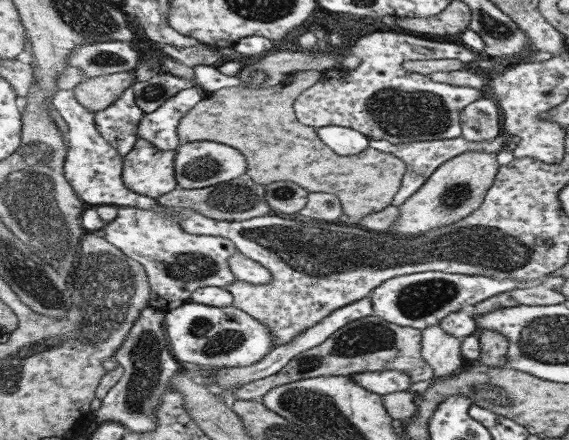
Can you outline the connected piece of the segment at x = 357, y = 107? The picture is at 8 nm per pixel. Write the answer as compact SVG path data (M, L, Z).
M386 29L355 39L349 53L361 59L358 66L352 70L340 66L322 72L322 77L296 98L293 108L300 123L314 128L327 125L349 127L371 139L382 139L393 144L452 139L462 136L460 114L464 107L485 96L485 93L479 89L438 83L427 75L412 73L402 68L404 62L416 59L459 59L467 64L481 59L480 54L454 42L431 40L412 33L400 33L394 29Z

